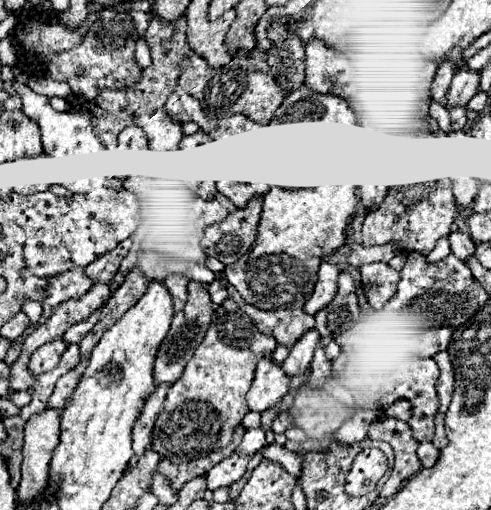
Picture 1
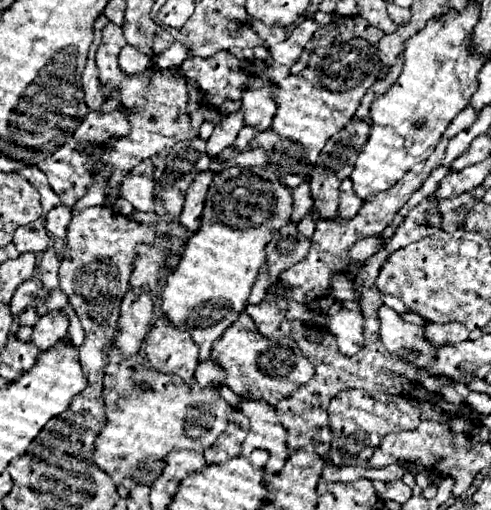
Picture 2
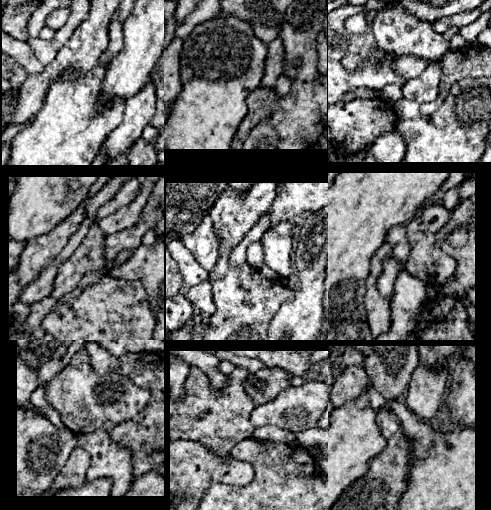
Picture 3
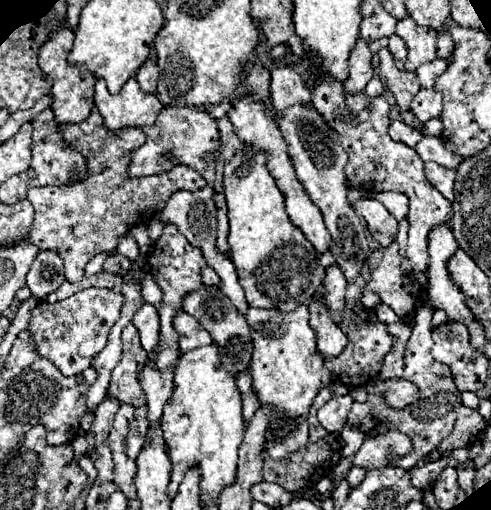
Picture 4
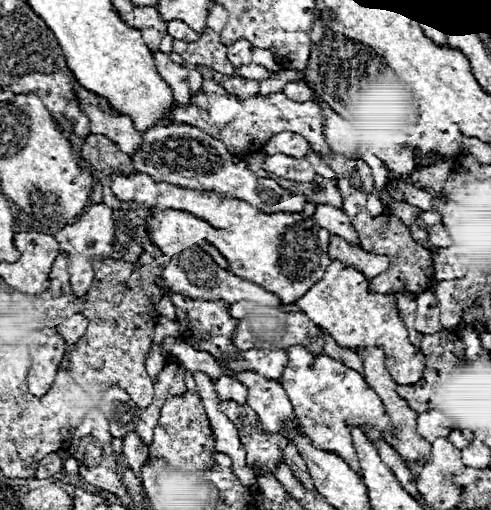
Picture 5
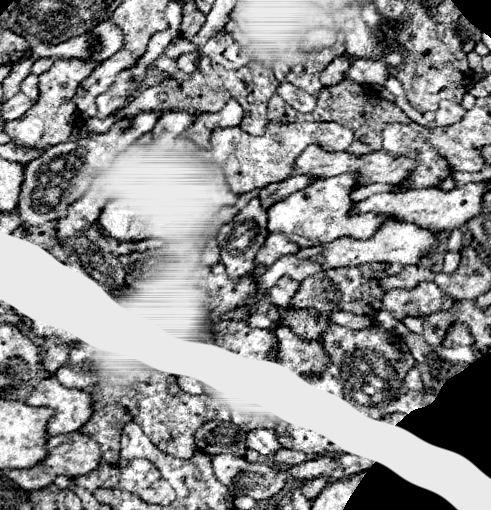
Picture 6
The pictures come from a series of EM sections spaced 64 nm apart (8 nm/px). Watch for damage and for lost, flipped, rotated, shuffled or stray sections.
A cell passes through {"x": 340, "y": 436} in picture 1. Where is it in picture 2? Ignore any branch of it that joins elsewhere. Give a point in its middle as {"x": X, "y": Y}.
{"x": 172, "y": 58}

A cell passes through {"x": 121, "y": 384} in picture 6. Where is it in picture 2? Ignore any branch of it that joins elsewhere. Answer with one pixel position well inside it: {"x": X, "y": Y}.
{"x": 304, "y": 416}

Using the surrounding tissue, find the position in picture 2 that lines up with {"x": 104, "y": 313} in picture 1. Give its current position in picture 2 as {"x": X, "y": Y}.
{"x": 420, "y": 182}

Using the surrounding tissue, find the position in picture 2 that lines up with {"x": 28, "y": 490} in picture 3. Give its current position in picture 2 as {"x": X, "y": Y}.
{"x": 187, "y": 455}

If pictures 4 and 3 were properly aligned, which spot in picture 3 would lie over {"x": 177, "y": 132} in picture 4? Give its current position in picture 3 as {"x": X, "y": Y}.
{"x": 81, "y": 406}

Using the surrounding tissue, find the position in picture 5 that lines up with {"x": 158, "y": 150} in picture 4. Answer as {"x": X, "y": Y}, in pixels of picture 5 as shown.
{"x": 80, "y": 269}

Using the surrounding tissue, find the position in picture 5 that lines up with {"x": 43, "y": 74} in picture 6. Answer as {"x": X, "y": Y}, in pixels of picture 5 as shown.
{"x": 283, "y": 95}

